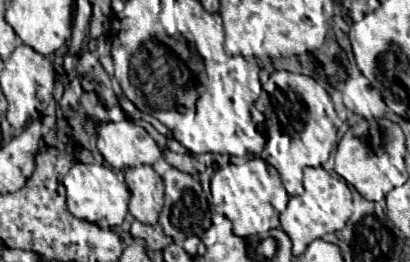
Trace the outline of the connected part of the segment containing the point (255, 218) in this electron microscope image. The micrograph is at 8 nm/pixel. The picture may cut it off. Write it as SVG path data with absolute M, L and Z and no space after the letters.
M252 157L242 164L230 162L219 168L212 178L212 198L222 200L220 212L230 218L236 236L263 236L279 227L279 216L288 204L288 192L279 173L260 157Z

